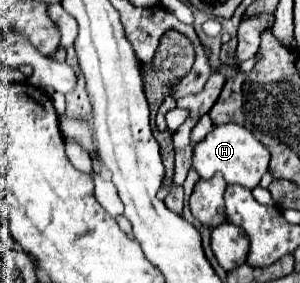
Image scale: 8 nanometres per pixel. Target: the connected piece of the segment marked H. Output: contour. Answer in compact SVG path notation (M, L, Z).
M237 123L215 127L205 139L201 139L195 145L195 153L193 153L193 169L199 173L199 177L211 179L215 173L221 173L227 183L237 183L247 189L259 185L267 167L269 167L267 147L259 143L251 131L247 131Z

